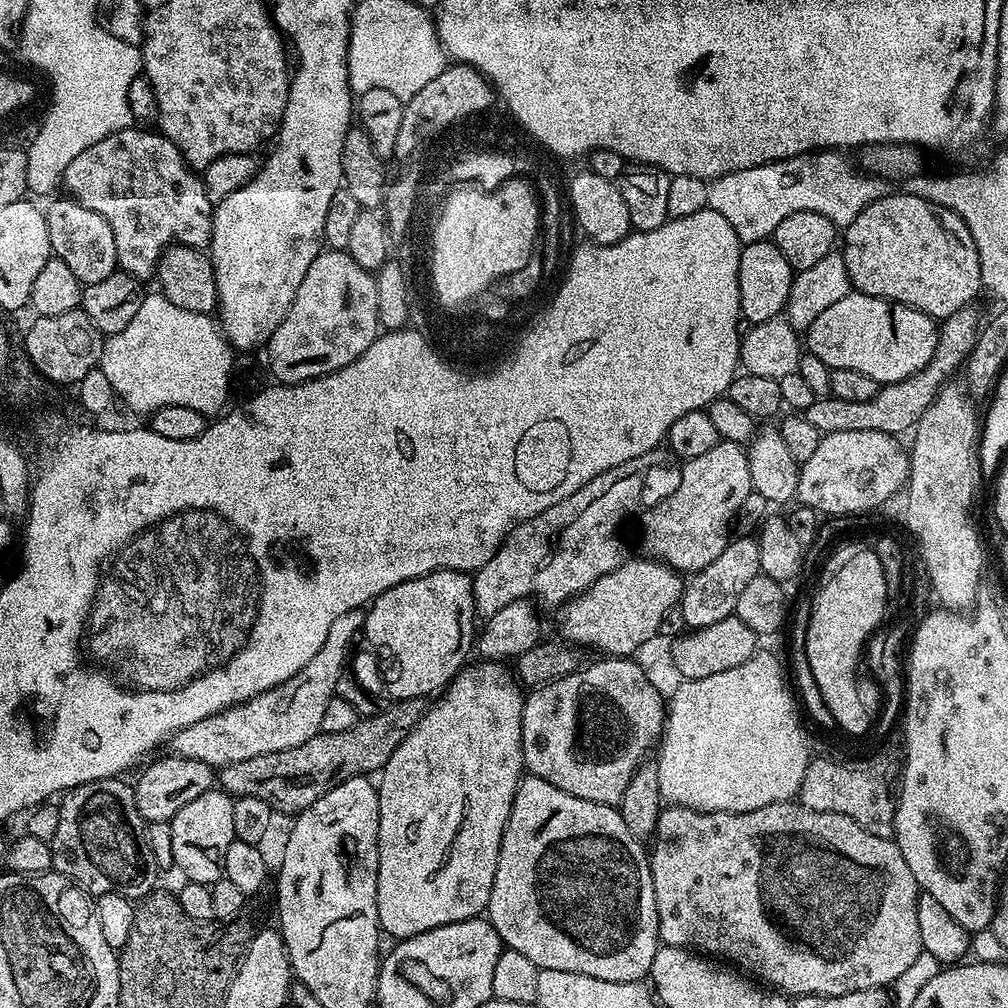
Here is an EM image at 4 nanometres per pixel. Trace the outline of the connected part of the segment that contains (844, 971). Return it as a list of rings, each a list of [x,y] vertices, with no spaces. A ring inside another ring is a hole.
[[[799,802],[771,804],[749,812],[699,812],[693,808],[668,806],[656,819],[656,830],[651,833],[651,840],[648,865],[654,882],[654,902],[658,910],[661,941],[670,947],[695,950],[724,962],[733,960],[736,964],[744,964],[745,973],[756,978],[761,976],[765,981],[760,980],[765,985],[788,998],[854,994],[854,990],[888,988],[924,951],[922,937],[918,934],[920,883],[914,874],[910,874],[910,866],[906,866],[906,858],[902,858],[902,850],[896,845],[895,839],[887,840],[878,834],[870,834],[870,830],[846,814],[815,812]]]

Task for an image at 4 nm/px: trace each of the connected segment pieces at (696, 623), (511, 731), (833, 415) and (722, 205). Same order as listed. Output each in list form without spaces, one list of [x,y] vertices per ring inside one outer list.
[[[737,535],[735,538],[729,539],[728,545],[722,550],[722,554],[718,554],[718,558],[714,558],[714,562],[710,562],[710,566],[706,566],[700,572],[695,573],[684,585],[684,593],[680,595],[678,607],[684,619],[685,629],[695,630],[714,626],[714,622],[722,622],[722,618],[733,615],[742,590],[746,590],[747,584],[754,582],[754,578],[759,575],[761,575],[759,543],[752,536]]]
[[[481,659],[478,664],[469,663],[457,672],[456,677],[443,689],[440,701],[429,707],[421,720],[406,734],[402,746],[390,754],[383,768],[378,773],[378,890],[376,905],[378,906],[378,922],[385,933],[388,932],[397,941],[410,938],[414,934],[422,934],[426,930],[434,930],[438,926],[446,926],[463,920],[475,920],[488,907],[490,890],[494,886],[494,874],[498,866],[498,854],[502,834],[506,830],[506,822],[510,818],[510,810],[514,802],[516,787],[525,775],[524,751],[522,750],[522,710],[525,693],[511,671],[504,669],[503,663]]]
[[[969,306],[958,310],[950,318],[946,318],[938,328],[940,337],[934,350],[934,358],[918,374],[906,378],[902,382],[894,382],[880,387],[878,394],[870,402],[842,402],[835,398],[817,398],[808,407],[807,418],[818,431],[837,432],[838,430],[878,430],[893,434],[911,433],[916,423],[926,414],[926,410],[934,402],[940,389],[953,379],[956,370],[965,365],[968,356],[974,350],[978,335],[975,307]]]
[[[836,150],[807,152],[789,160],[775,160],[769,164],[754,166],[750,170],[738,170],[719,176],[717,180],[709,183],[708,207],[722,214],[722,218],[726,218],[730,226],[734,226],[734,234],[738,234],[741,245],[769,239],[782,221],[790,218],[790,214],[798,214],[802,210],[823,214],[836,224],[837,229],[843,230],[850,222],[854,222],[854,218],[858,218],[858,214],[862,214],[862,210],[866,210],[866,206],[870,206],[870,202],[886,194],[885,181],[881,177],[859,167],[856,169],[844,156],[847,155]]]

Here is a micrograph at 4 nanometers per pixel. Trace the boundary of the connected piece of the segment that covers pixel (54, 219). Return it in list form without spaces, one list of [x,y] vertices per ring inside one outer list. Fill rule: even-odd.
[[[53,199],[53,204],[47,205],[44,214],[53,257],[66,262],[66,266],[70,266],[74,278],[78,278],[81,285],[110,278],[110,274],[118,270],[118,246],[114,246],[114,230],[110,230],[110,222],[106,222],[102,214],[94,214],[94,210],[88,210],[76,200],[63,199]]]

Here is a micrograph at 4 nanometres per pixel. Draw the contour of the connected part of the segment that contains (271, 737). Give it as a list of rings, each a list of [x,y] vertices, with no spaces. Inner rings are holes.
[[[355,608],[342,614],[342,618],[330,626],[326,642],[322,642],[322,650],[318,650],[318,654],[314,654],[314,658],[310,658],[310,662],[306,662],[294,678],[251,700],[202,718],[202,722],[194,722],[194,726],[186,726],[172,737],[171,751],[178,756],[198,758],[198,762],[206,762],[219,770],[234,762],[246,762],[246,758],[258,758],[262,754],[302,746],[302,742],[321,732],[322,714],[336,695],[338,678],[346,671],[344,659],[348,656],[348,647],[363,626],[364,612],[361,609]]]

